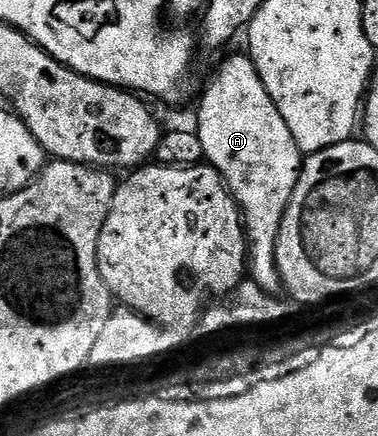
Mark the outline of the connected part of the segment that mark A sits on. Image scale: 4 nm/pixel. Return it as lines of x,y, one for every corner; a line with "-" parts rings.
249,54
230,55
218,67
218,72
210,79
202,100
198,103
198,124
196,130
200,145
204,145
205,162
216,168
226,183
226,190
242,212
242,226
246,232
248,244
248,271
252,279
269,293
282,287
281,275
275,261
276,241
284,213
290,204
292,193
296,189
298,172
302,170
304,153
292,137
292,129
278,112
278,107
264,89
256,65

